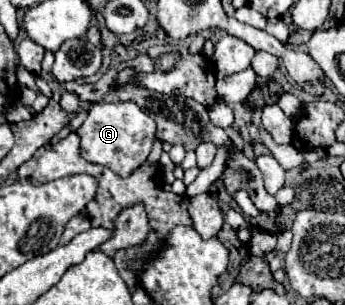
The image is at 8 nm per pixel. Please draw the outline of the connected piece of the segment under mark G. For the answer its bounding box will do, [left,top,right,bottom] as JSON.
[77,103,155,177]

